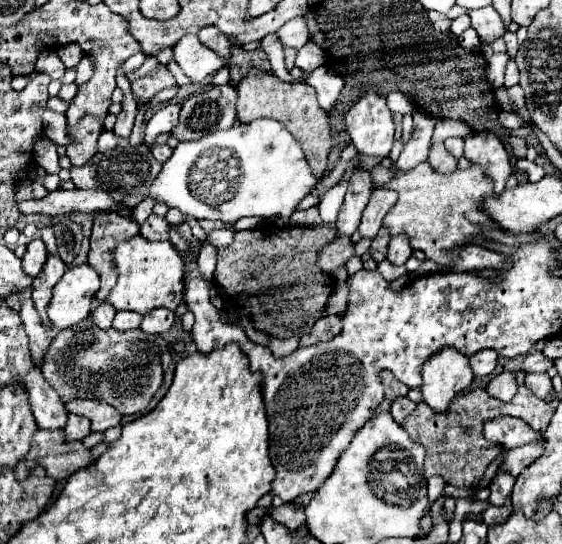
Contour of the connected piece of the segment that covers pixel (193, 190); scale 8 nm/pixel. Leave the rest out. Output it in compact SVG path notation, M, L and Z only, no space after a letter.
M258 119L252 123L236 123L226 131L216 131L196 141L180 141L174 155L162 165L160 175L152 183L150 197L168 207L178 207L182 213L190 213L196 219L230 223L242 217L290 217L316 185L318 179L310 171L306 155L294 135L274 119Z

